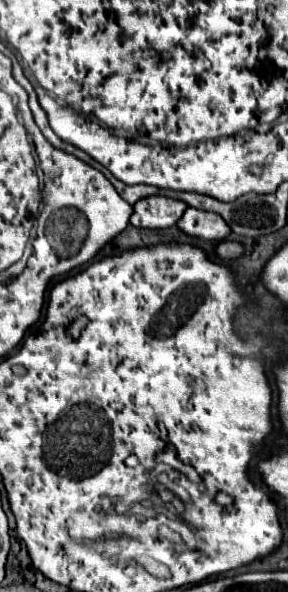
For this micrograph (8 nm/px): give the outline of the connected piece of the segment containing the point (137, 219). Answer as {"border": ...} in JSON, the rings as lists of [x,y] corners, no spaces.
{"border":[[[150,196],[138,200],[130,216],[130,224],[136,228],[170,228],[178,222],[178,218],[188,208],[184,202],[166,198],[166,196]]]}

